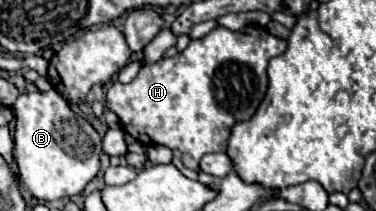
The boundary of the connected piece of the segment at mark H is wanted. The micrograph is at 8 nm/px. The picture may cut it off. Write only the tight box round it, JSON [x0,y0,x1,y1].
[105,27,287,171]

